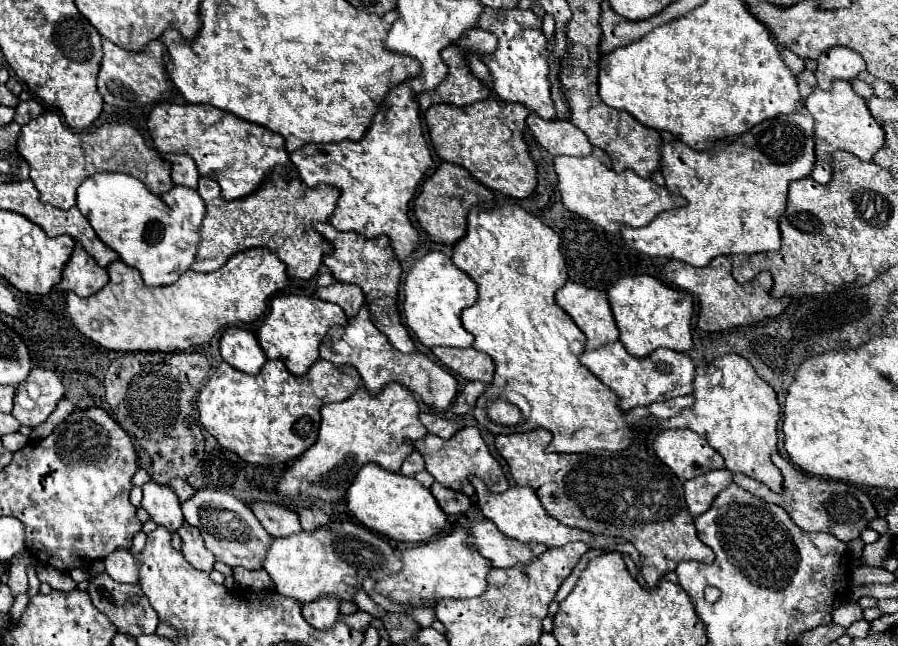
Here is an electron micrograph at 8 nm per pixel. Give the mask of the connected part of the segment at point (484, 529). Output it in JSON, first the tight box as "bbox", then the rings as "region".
{"bbox":[471,521,547,567],"region":[[[479,521],[473,523],[471,529],[473,545],[479,549],[483,557],[493,561],[493,567],[515,567],[519,563],[529,563],[533,557],[539,557],[547,551],[545,545],[537,543],[519,543],[503,535],[495,523],[491,521]]]}

